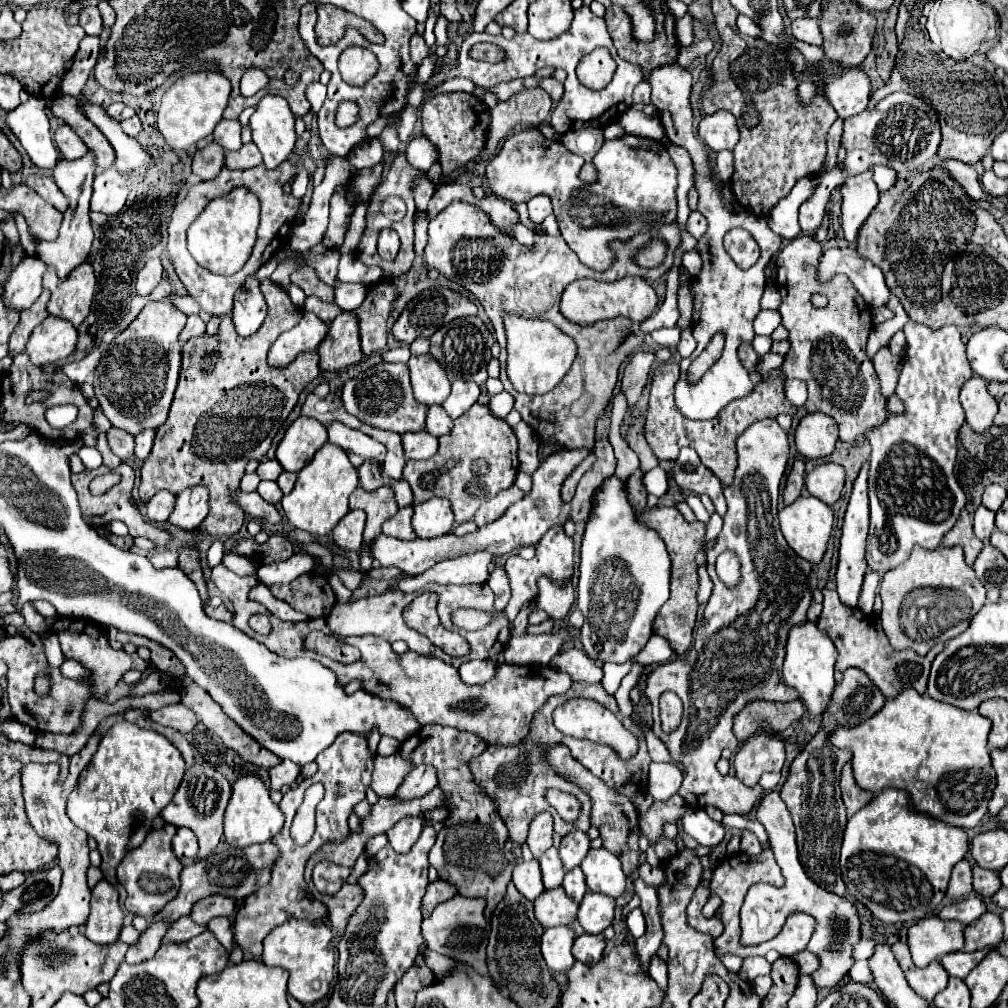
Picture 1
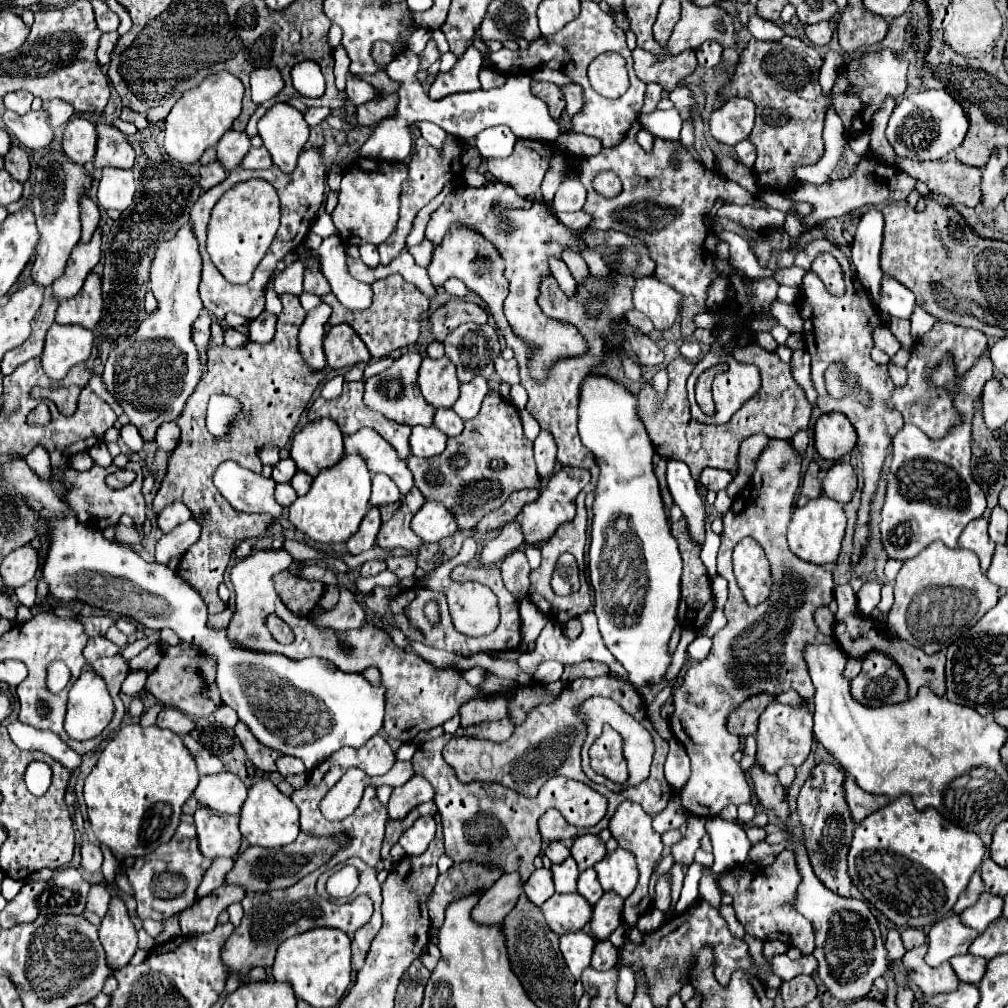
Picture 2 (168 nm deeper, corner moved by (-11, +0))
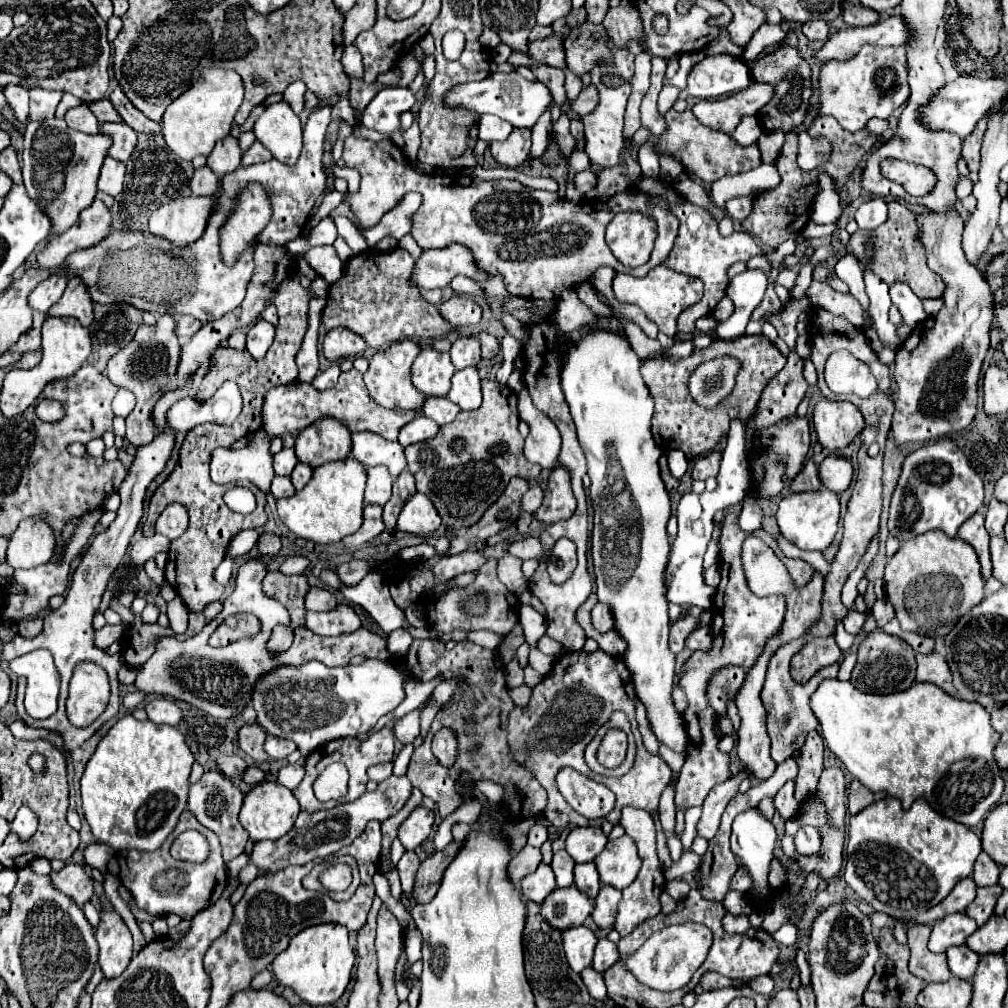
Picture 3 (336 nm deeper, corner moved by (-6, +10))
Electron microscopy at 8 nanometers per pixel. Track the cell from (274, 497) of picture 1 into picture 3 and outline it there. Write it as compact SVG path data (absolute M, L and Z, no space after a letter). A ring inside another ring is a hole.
M274 476L272 480L272 494L274 498L286 498L294 494L294 486L288 476Z

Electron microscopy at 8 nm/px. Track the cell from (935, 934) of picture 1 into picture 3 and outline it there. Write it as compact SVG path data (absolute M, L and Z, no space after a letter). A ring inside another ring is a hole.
M950 914L942 920L938 920L932 926L932 934L930 934L930 942L928 942L928 950L930 952L946 952L946 948L950 946L958 946L964 944L966 938L978 928L978 924L968 918L966 914Z

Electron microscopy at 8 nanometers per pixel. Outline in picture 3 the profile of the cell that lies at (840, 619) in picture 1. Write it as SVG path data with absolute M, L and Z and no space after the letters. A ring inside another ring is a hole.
M936 650L930 654L916 654L916 662L918 662L916 682L932 682L944 692L956 696L956 690L952 686L952 676L942 654L938 654Z

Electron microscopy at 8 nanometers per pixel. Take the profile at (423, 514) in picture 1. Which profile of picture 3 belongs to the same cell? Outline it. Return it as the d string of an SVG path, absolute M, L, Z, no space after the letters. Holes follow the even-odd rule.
M416 492L406 506L402 508L398 516L398 530L410 532L416 536L430 536L436 534L442 526L442 520L438 518L438 512L434 510L434 504L420 492Z

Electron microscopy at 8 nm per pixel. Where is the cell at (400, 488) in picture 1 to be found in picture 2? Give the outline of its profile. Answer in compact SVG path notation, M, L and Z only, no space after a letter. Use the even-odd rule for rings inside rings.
M363 428L353 436L345 436L345 454L361 456L371 474L387 474L399 486L401 494L407 494L409 488L413 488L413 476L407 464L375 430Z

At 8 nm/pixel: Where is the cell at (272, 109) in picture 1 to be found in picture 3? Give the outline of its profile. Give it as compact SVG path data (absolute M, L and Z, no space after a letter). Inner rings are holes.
M288 102L266 106L254 124L256 138L282 164L296 164L302 150L302 126Z

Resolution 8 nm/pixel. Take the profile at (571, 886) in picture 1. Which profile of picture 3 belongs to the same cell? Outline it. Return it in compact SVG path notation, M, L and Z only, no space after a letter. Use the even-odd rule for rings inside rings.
M594 862L576 864L576 866L574 866L574 884L576 884L578 890L582 890L586 896L596 898L596 894L598 894L598 890L600 890L600 880L598 880L598 872L596 872L596 864L594 864Z

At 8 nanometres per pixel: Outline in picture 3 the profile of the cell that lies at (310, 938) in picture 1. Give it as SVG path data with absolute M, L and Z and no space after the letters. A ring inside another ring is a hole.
M318 924L302 930L290 940L288 948L274 958L272 972L278 984L292 988L304 1002L324 1006L336 1002L344 994L354 962L356 954L350 946L348 930L342 924Z

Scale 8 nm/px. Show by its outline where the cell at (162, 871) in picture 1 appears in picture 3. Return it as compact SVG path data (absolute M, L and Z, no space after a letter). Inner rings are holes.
M188 810L182 812L176 830L170 834L170 838L166 838L166 842L158 850L154 850L154 852L130 850L126 854L126 866L128 866L128 878L130 878L130 892L136 900L136 906L150 914L178 914L180 918L190 920L220 896L218 870L224 868L224 860L220 854L220 842L216 838L216 834L206 830ZM184 830L198 830L200 834L204 834L208 838L210 858L206 858L206 862L202 862L202 864L178 862L170 856L168 850L170 850L172 840L178 834L182 834Z

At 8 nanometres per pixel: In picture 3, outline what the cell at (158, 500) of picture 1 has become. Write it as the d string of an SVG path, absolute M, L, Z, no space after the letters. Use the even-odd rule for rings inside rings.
M172 502L170 506L166 506L166 510L158 516L154 528L158 534L168 536L170 540L176 540L184 534L188 526L188 514L186 508L180 502Z

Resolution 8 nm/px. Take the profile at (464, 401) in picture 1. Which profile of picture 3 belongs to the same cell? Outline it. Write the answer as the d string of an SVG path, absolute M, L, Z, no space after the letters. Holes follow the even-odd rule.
M476 368L458 370L452 376L452 388L448 392L448 398L456 402L462 410L474 410L482 402L480 394L480 376Z

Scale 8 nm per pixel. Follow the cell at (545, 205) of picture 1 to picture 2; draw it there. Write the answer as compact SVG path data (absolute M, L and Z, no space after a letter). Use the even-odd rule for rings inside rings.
M569 178L555 192L553 210L555 212L575 212L575 210L581 210L583 204L585 204L585 198L587 198L585 186L577 178Z

